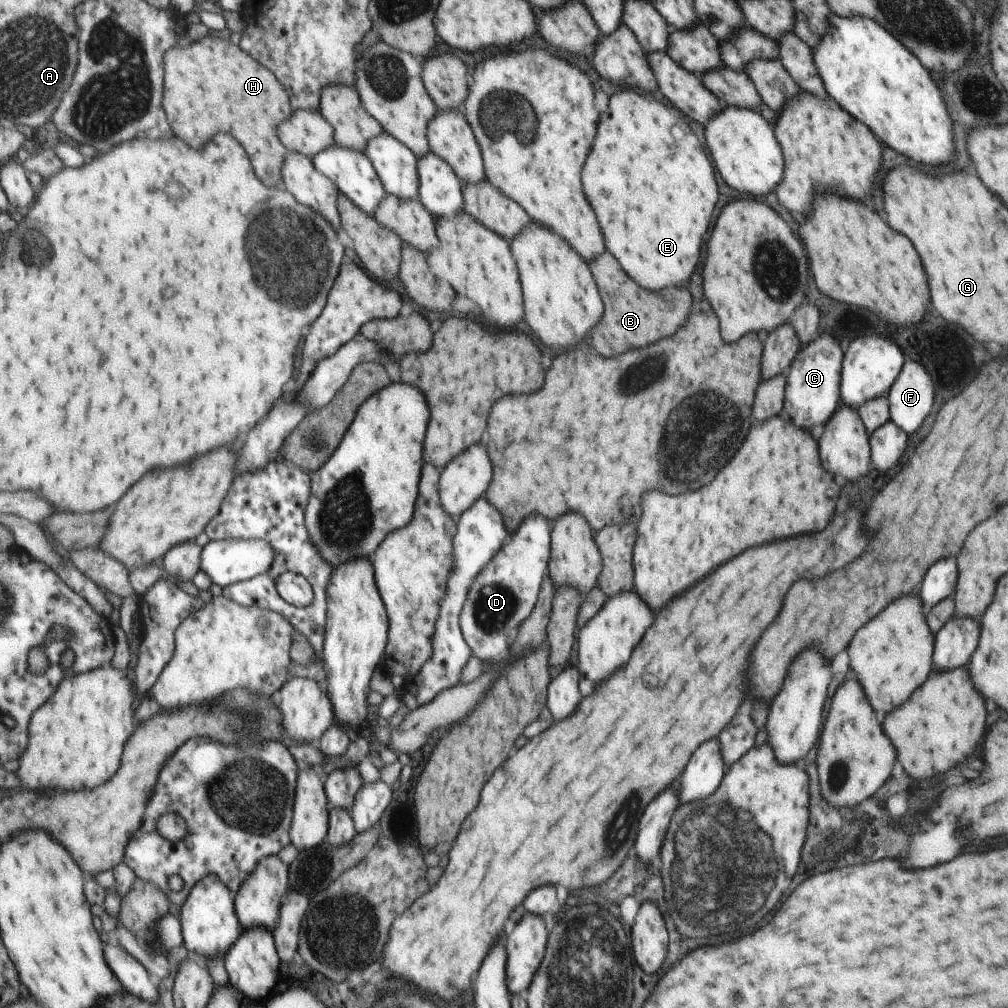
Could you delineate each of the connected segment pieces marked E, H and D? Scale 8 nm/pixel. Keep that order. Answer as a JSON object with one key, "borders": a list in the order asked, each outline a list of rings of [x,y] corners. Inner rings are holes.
{"borders":[[[[631,89],[611,95],[607,110],[599,116],[597,136],[581,170],[581,184],[587,202],[591,204],[599,229],[605,240],[605,250],[623,264],[623,272],[647,291],[665,286],[681,286],[689,280],[701,256],[701,244],[709,230],[709,218],[715,210],[719,192],[715,174],[707,154],[689,126],[653,98]]],[[[215,36],[203,37],[185,49],[172,49],[166,56],[166,92],[164,93],[164,108],[175,134],[187,142],[191,148],[199,150],[209,140],[213,140],[219,132],[233,134],[243,148],[249,152],[255,172],[269,188],[279,188],[282,184],[285,162],[289,153],[281,140],[280,127],[294,116],[294,109],[290,100],[291,94],[278,77],[267,70],[253,56],[244,52],[239,44],[229,40],[221,40]]],[[[531,516],[519,532],[508,537],[508,542],[473,580],[458,617],[458,626],[471,655],[481,663],[497,661],[503,656],[518,628],[530,617],[545,580],[547,558],[550,558],[547,524],[541,516]]]]}

